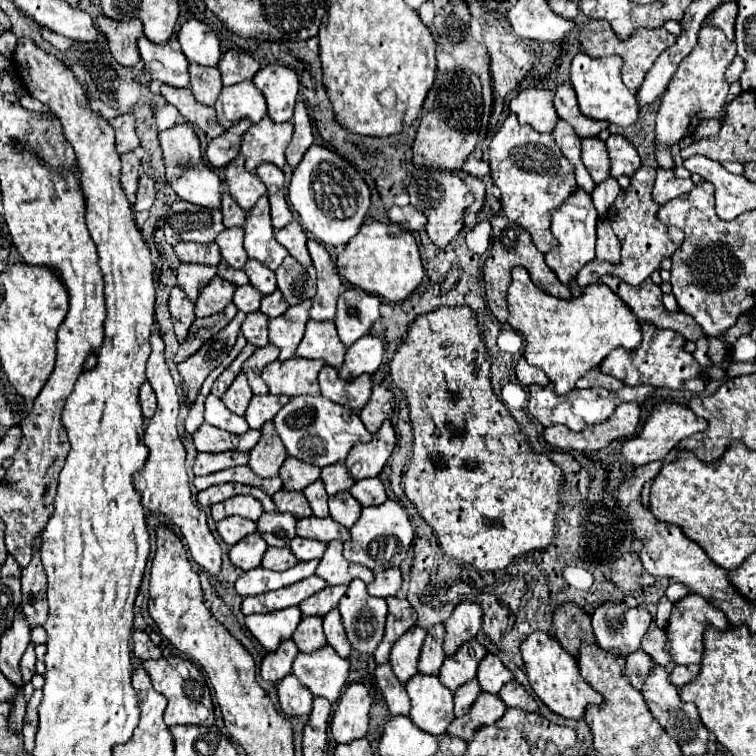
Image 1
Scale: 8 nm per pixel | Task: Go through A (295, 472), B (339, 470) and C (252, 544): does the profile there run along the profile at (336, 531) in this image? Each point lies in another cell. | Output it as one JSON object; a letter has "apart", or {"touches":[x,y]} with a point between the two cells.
{"A":"apart","B":"apart","C":"apart"}

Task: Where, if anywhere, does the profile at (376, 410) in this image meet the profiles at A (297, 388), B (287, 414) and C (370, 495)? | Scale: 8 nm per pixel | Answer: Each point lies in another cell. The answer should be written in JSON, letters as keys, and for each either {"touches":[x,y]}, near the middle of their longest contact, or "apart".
{"A":"apart","B":{"touches":[363,424]},"C":"apart"}

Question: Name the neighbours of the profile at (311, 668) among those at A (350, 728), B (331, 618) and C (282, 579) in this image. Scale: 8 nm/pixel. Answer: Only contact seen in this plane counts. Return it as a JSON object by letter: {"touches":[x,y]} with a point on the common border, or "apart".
{"A":{"touches":[340,693]},"B":{"touches":[336,651]},"C":"apart"}

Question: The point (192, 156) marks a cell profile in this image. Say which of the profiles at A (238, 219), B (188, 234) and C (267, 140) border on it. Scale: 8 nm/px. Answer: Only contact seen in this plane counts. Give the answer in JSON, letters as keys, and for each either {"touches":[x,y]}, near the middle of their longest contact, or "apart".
{"A":{"touches":[220,199]},"B":{"touches":[198,205]},"C":"apart"}

